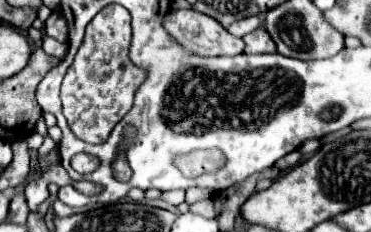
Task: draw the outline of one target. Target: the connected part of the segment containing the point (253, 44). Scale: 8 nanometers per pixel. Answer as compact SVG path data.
M265 27L255 29L253 33L247 33L243 37L245 41L245 53L275 53L275 43L269 37L269 33L265 31Z

